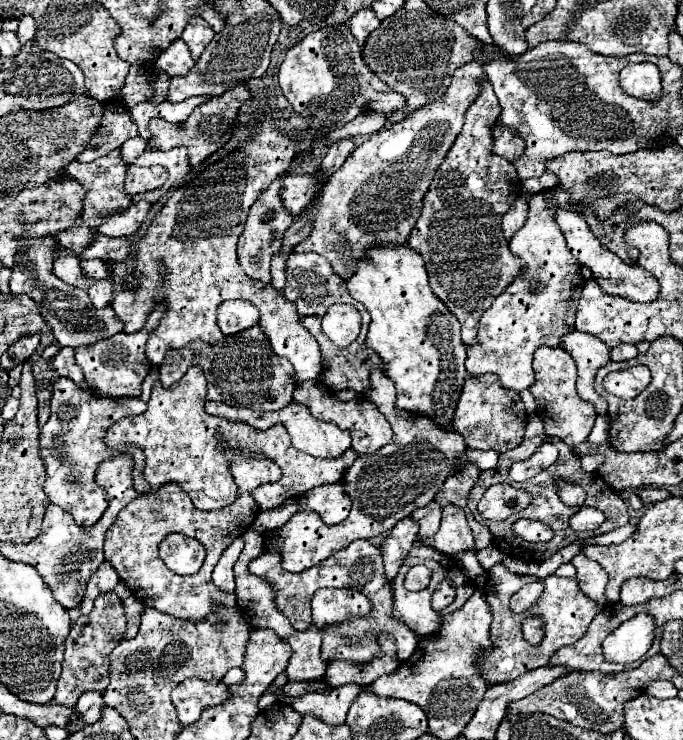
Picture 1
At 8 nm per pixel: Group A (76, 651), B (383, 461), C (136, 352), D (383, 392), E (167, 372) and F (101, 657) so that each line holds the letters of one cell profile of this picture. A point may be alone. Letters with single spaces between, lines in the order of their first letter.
A F
B D
C
E

